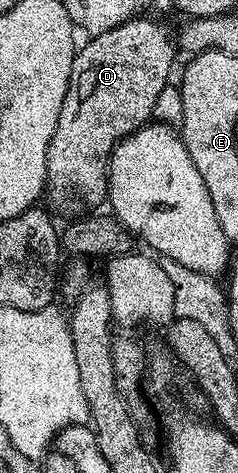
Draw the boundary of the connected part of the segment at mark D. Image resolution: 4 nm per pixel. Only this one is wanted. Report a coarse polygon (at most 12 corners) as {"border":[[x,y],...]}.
{"border":[[145,17],[74,53],[47,194],[106,201],[110,154],[153,118],[174,31]]}

